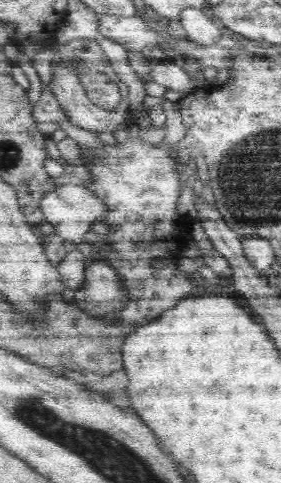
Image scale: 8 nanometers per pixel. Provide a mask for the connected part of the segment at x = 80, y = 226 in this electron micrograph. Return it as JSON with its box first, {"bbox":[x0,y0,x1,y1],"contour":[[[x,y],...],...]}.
{"bbox":[38,184,106,245],"contour":[[[64,184],[47,191],[38,203],[45,221],[54,225],[67,245],[83,242],[84,231],[101,221],[106,210],[97,196],[79,185]]]}

